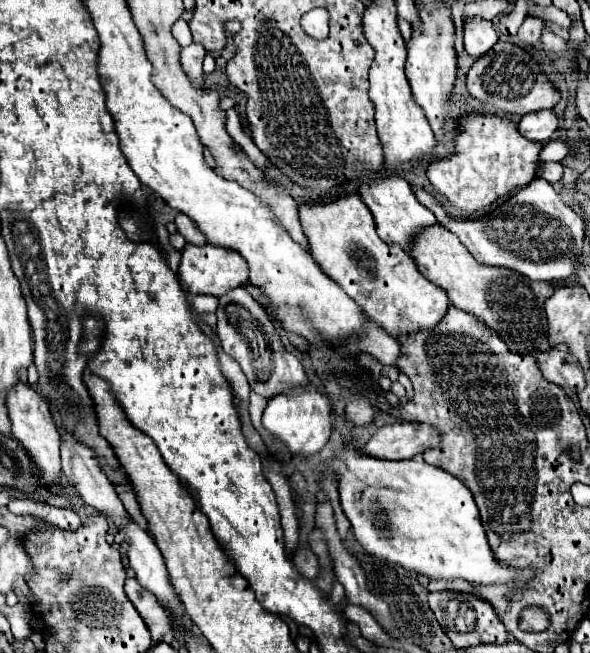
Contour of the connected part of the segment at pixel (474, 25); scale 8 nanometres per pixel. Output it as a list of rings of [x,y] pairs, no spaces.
[[[476,17],[464,23],[464,45],[466,53],[472,59],[486,55],[486,51],[490,51],[496,43],[498,43],[498,33],[494,31],[490,21]]]

